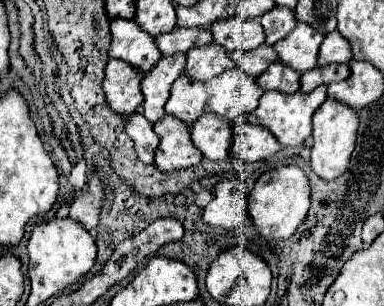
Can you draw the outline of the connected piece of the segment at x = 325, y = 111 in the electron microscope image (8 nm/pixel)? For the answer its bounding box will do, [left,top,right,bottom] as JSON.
[310,99,358,179]

